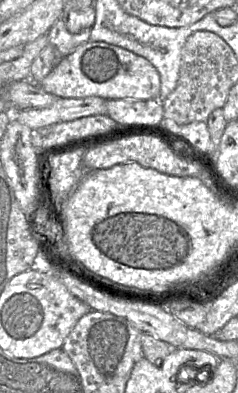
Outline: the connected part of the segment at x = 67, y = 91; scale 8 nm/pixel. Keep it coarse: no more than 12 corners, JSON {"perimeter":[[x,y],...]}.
{"perimeter":[[86,42],[40,83],[58,98],[158,99],[144,57]]}

